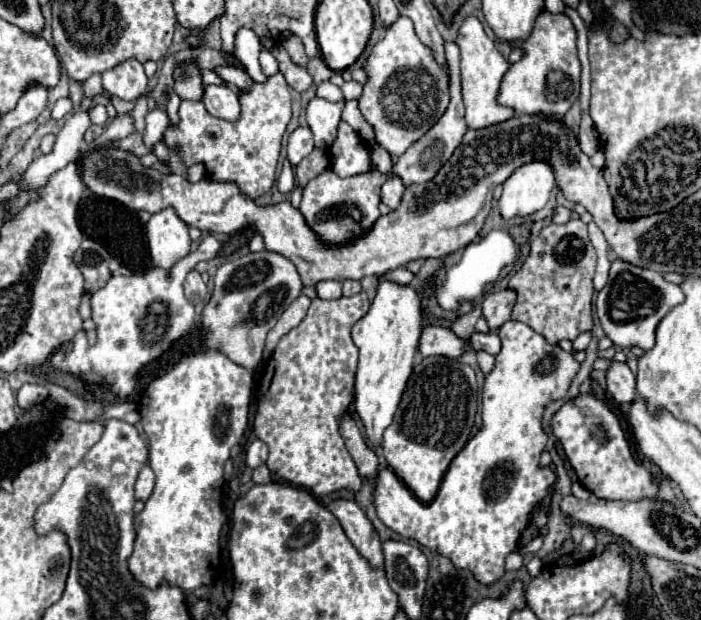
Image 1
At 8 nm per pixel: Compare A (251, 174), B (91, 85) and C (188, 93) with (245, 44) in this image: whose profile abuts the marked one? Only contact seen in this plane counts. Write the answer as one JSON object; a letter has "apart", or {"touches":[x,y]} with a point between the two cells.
{"A":{"touches":[261,82]},"B":"apart","C":"apart"}

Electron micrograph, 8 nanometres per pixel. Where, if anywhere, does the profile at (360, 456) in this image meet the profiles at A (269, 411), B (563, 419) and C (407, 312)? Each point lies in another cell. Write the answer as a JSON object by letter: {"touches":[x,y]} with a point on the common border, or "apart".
{"A":{"touches":[347,448]},"B":"apart","C":{"touches":[366,439]}}

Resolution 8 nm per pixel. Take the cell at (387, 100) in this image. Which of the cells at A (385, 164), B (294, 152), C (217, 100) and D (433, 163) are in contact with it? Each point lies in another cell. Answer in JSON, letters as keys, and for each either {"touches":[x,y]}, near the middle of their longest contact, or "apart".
{"A":{"touches":[385,149]},"B":"apart","C":"apart","D":{"touches":[438,119]}}

